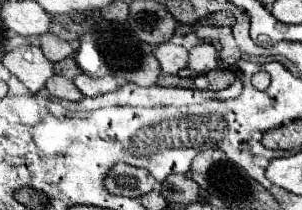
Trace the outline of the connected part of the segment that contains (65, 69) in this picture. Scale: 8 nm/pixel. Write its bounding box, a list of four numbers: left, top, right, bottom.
[53,57,79,79]

